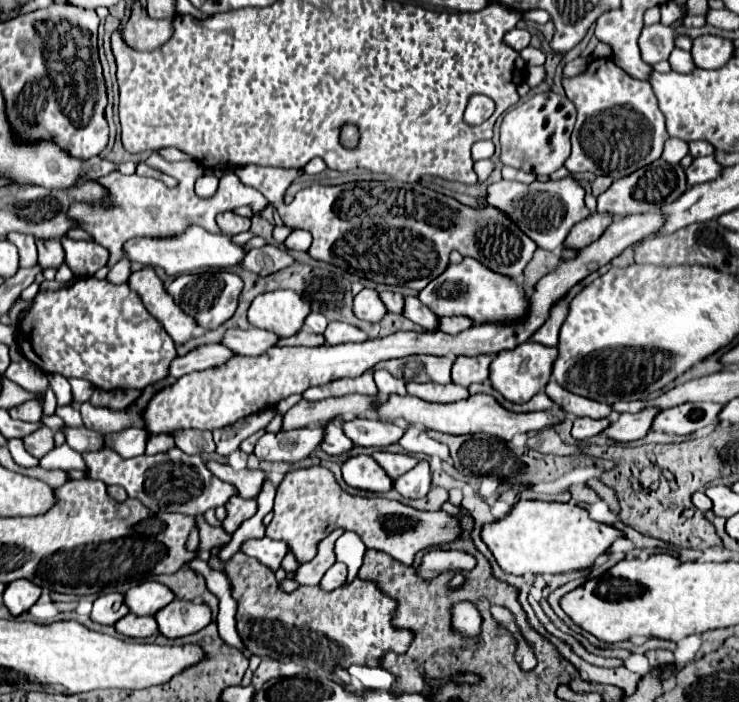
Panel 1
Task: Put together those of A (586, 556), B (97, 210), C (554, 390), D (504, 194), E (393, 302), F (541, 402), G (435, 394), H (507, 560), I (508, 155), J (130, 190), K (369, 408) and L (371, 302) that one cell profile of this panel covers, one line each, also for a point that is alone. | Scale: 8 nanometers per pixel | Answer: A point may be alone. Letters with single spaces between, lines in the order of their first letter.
A H
B J
C
D
E
F
G
I
K
L

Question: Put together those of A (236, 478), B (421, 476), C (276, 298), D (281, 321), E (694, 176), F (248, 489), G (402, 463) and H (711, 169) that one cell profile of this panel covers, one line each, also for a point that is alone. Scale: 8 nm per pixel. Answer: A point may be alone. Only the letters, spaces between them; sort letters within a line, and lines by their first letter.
A F
B
C D
E H
G

